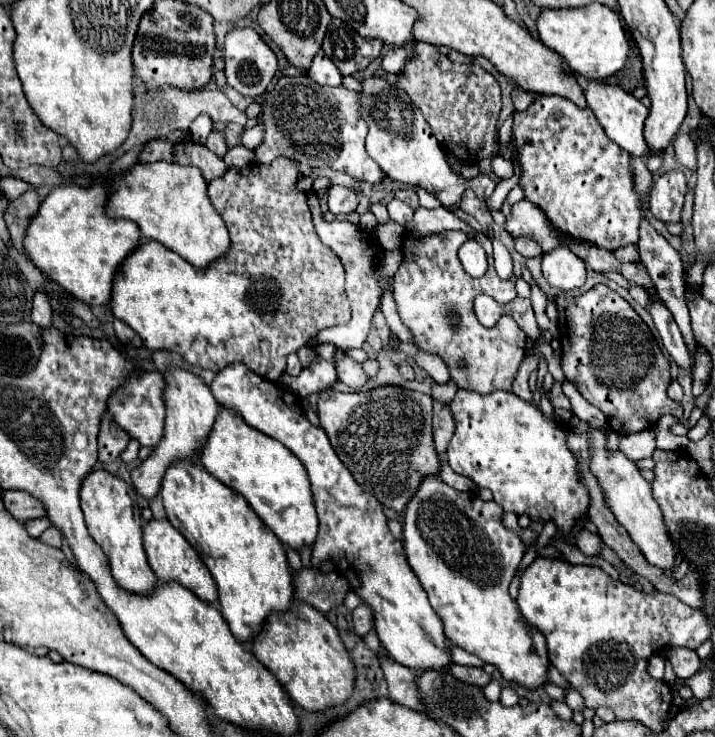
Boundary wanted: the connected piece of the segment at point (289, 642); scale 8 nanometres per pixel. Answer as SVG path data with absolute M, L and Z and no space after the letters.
M293 601L289 613L275 613L267 623L253 643L253 653L299 707L305 711L325 711L351 697L355 667L339 631L323 613L317 613L317 609L301 601Z

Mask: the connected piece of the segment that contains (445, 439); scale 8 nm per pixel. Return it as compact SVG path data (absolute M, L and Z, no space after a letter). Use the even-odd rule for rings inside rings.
M435 401L435 405L433 405L433 429L435 429L437 453L445 455L445 449L447 449L447 445L455 433L455 423L453 423L449 405Z

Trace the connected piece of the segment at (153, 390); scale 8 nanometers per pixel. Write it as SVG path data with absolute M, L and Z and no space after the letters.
M147 371L143 375L131 377L123 387L119 387L109 397L107 403L107 411L113 415L113 419L145 447L155 447L163 437L163 425L165 425L163 387L165 387L163 375L159 371Z

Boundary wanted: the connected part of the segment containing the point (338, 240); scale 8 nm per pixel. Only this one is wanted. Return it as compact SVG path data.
M307 195L307 203L309 203L311 213L313 213L317 235L321 237L321 241L327 247L331 247L339 255L339 259L341 259L341 263L345 267L345 293L347 293L347 299L351 303L351 321L347 321L345 325L337 325L335 329L321 331L319 333L319 341L321 343L323 341L325 343L333 343L341 351L363 347L363 343L367 339L367 333L371 329L371 319L373 319L375 311L379 311L379 301L381 301L381 295L383 295L383 285L375 279L375 271L379 267L379 261L377 261L377 257L379 257L377 239L371 233L367 235L359 225L355 225L351 221L345 221L345 219L335 219L331 223L323 221L317 197Z

